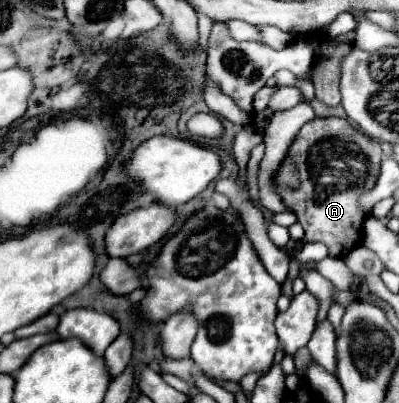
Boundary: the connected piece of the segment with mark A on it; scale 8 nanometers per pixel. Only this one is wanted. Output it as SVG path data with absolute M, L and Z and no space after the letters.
M325 118L321 122L307 122L295 140L289 146L289 154L295 158L299 166L299 176L301 176L301 186L299 190L283 190L277 188L283 204L297 214L297 222L303 226L305 236L303 244L307 242L323 242L329 248L331 258L345 258L361 238L363 222L365 222L365 212L359 206L359 196L367 190L371 190L377 182L379 176L379 166L381 166L381 144L373 138L367 138L359 130L355 130L347 120L343 118Z

